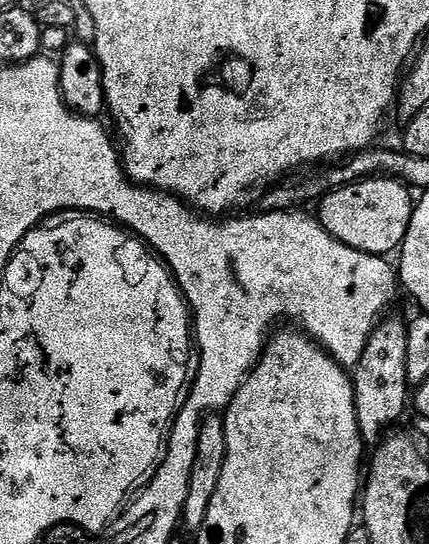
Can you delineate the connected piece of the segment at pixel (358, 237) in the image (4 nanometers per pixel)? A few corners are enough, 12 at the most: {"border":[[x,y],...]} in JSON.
{"border":[[378,175],[336,188],[317,219],[353,250],[403,247],[413,192]]}

